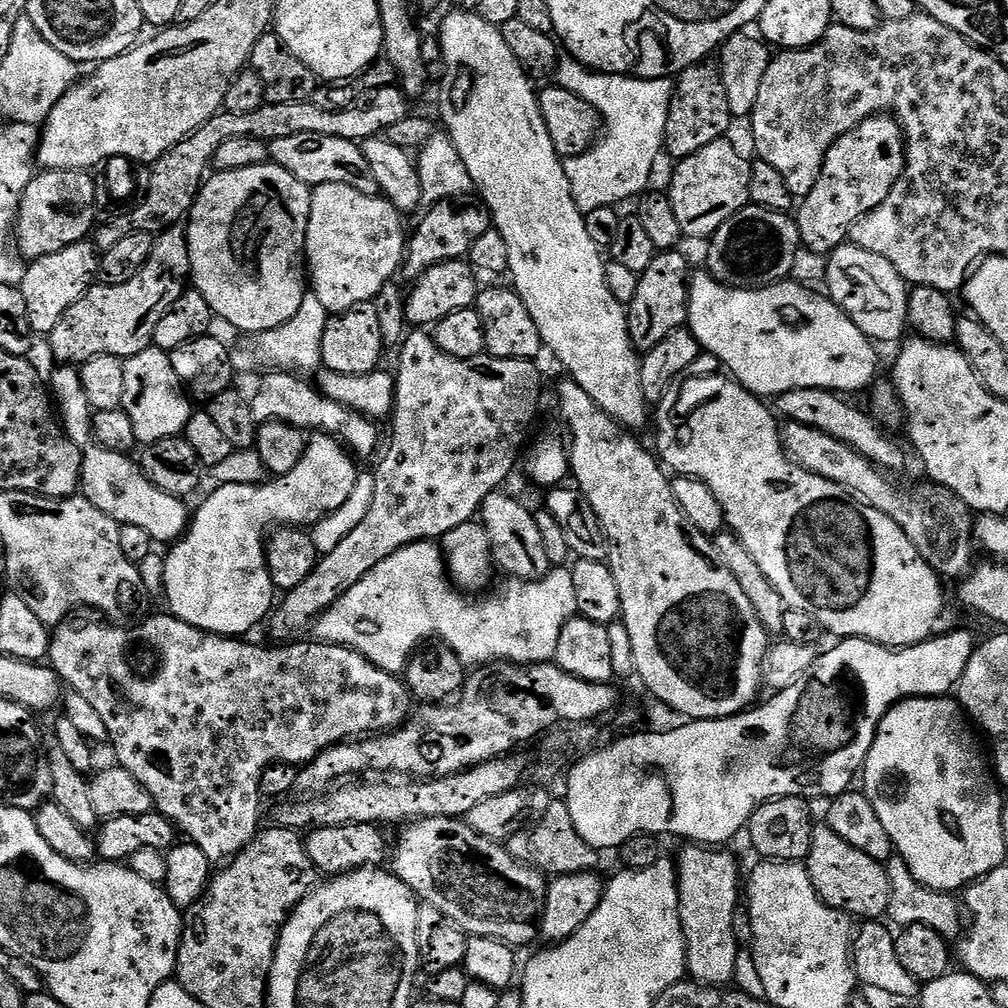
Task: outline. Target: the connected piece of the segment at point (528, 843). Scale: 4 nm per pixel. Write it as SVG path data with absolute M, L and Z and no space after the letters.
M560 798L553 799L550 810L546 810L542 822L511 836L506 841L506 847L518 862L522 862L528 868L536 868L548 878L599 869L601 853L591 848L582 838L582 834L578 834L574 818L570 818L568 805Z

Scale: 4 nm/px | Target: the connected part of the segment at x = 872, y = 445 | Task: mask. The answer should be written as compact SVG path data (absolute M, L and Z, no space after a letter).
M807 388L806 390L790 390L786 394L775 397L774 408L785 421L796 420L811 428L822 430L834 438L849 444L858 454L862 454L870 463L881 470L893 470L904 464L904 456L900 448L870 416L867 411L859 412L852 404L847 404L843 395L827 392L825 388Z

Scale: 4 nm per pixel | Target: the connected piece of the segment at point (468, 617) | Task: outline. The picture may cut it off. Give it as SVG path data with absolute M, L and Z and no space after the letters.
M419 540L417 544L399 548L394 554L390 554L390 558L378 562L376 569L377 571L367 575L362 582L358 582L358 586L350 586L350 590L346 590L346 594L342 594L342 598L338 598L338 602L334 602L334 606L330 606L330 610L316 621L314 633L316 632L315 639L317 641L326 644L341 644L347 648L353 648L358 654L362 654L370 662L374 662L374 666L378 666L382 670L393 674L403 673L407 669L408 660L413 652L421 647L422 642L431 641L433 638L438 638L439 643L448 644L450 650L454 650L454 654L458 654L458 658L466 666L487 666L497 662L507 662L509 664L546 664L555 661L556 651L558 650L558 634L562 634L562 626L566 626L566 622L577 615L576 607L578 606L578 602L574 599L574 578L571 571L564 566L553 567L552 571L546 573L541 580L509 579L507 582L504 582L508 584L502 585L497 592L489 591L487 594L481 595L476 599L469 598L453 585L446 571L443 551L435 543L427 540Z

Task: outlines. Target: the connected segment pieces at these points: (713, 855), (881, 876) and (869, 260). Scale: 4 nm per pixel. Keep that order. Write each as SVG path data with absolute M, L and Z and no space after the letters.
M684 846L680 852L676 885L686 948L686 972L697 984L728 986L736 979L736 963L742 951L734 938L734 910L742 900L740 872L742 864L731 851Z
M826 822L817 823L812 829L806 867L810 882L814 882L814 890L830 907L852 918L861 916L859 919L864 922L876 922L887 917L891 896L887 867L850 846L850 842L840 838Z
M845 242L828 256L828 275L826 277L827 295L839 306L866 334L868 339L877 345L895 345L905 339L908 327L908 293L910 285L903 280L886 262L886 258L878 254L870 254L870 250L862 250L857 244Z

